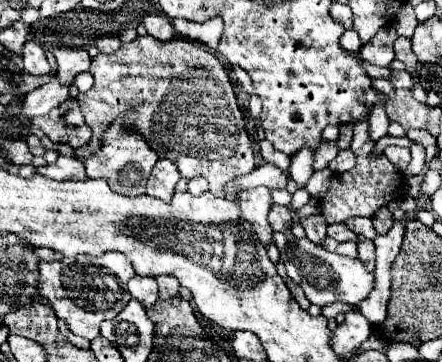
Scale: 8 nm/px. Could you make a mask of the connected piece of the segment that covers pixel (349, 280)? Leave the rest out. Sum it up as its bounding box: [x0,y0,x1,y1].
[280,238,374,308]

